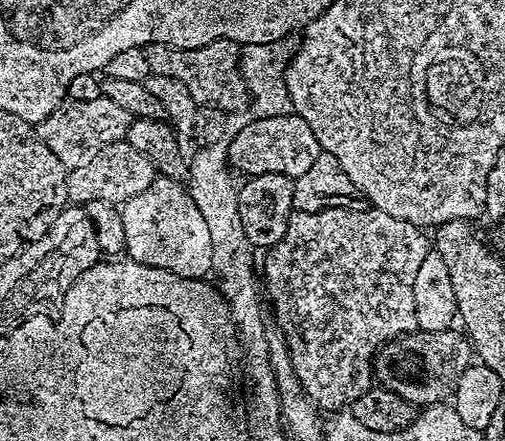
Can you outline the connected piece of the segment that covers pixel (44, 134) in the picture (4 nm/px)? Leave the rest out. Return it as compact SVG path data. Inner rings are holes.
M98 98L97 100L81 100L73 102L64 101L45 120L37 123L39 139L61 160L61 164L66 170L76 170L85 168L101 148L105 148L114 142L124 141L127 137L127 130L131 126L133 119L125 112L125 108L117 108L113 100L108 98Z

